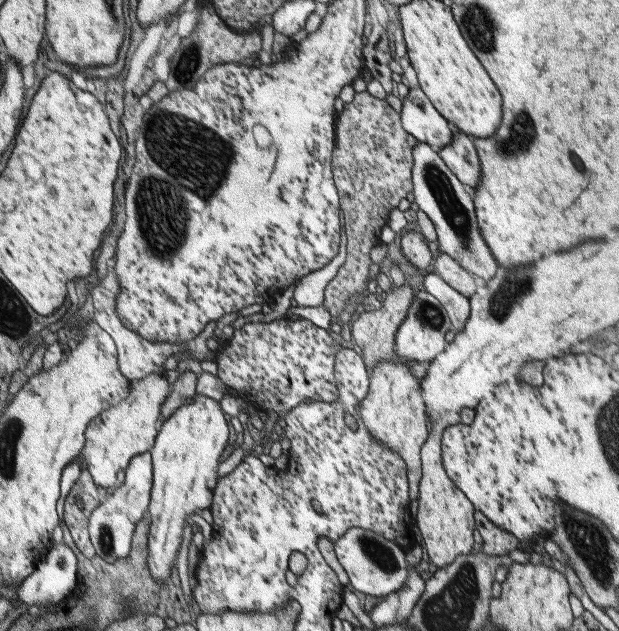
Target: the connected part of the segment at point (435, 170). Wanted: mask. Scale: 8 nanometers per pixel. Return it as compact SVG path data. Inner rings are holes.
M419 142L413 150L414 203L434 223L438 234L439 252L449 254L469 273L491 282L497 273L496 259L481 236L475 204L456 176L447 168L438 147Z

